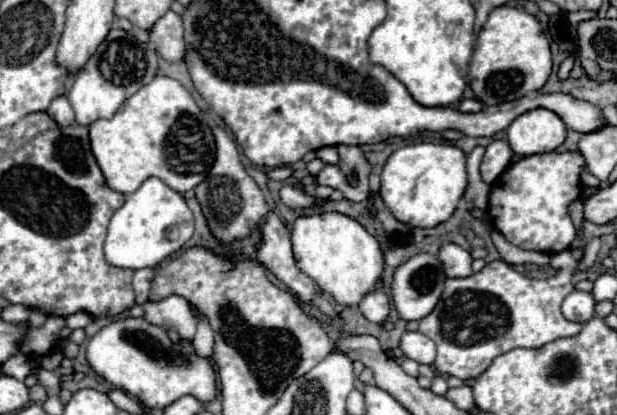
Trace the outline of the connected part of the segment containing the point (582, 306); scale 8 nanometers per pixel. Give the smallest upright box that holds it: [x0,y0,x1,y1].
[563,289,595,323]

